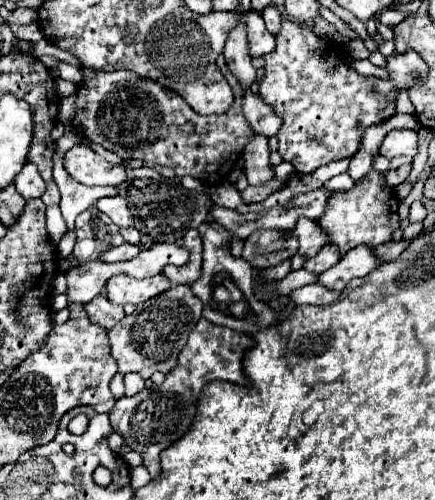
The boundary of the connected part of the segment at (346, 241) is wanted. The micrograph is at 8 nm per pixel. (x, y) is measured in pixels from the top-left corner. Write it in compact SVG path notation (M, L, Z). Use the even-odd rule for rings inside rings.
M372 169L368 175L358 179L350 191L336 191L328 199L326 211L320 217L320 225L330 235L330 243L338 245L342 255L358 245L368 245L374 249L390 241L392 233L400 227L398 203L400 201L396 193L384 183L384 173Z

